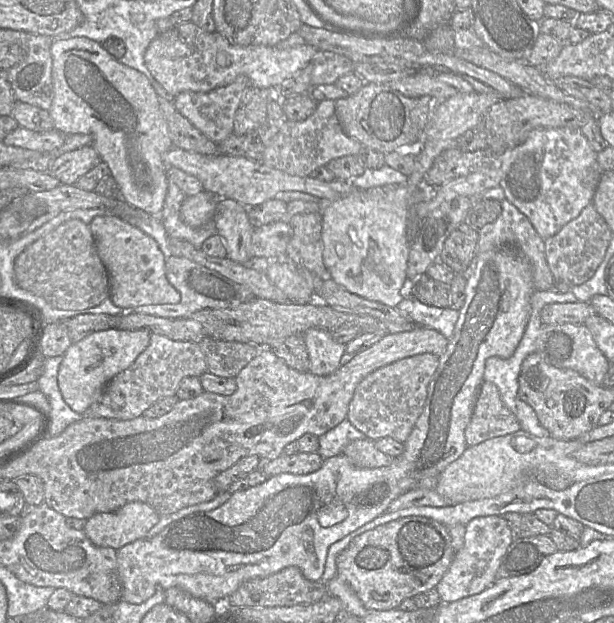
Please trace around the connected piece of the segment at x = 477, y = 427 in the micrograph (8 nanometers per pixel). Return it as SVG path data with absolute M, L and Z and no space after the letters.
M483 381L472 417L465 428L466 447L521 429L516 416L503 403L495 384Z

